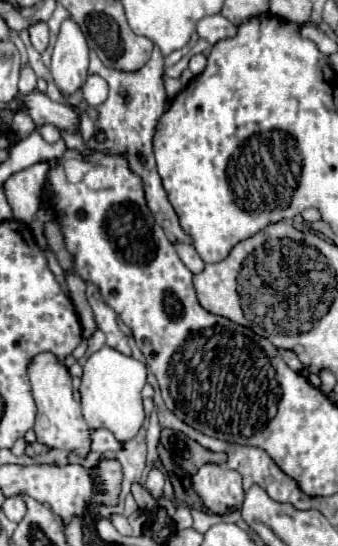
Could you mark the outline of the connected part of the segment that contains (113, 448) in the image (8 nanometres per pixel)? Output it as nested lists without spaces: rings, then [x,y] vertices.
[[[93,430],[91,434],[91,450],[95,452],[119,452],[123,450],[123,442],[119,442],[109,430]]]

